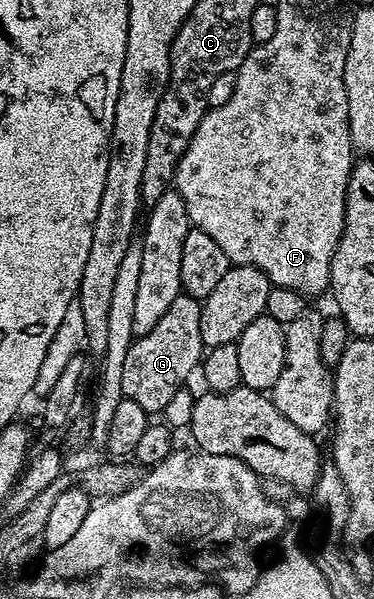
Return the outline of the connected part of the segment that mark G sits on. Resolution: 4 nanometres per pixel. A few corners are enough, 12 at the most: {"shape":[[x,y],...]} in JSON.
{"shape":[[179,295],[124,355],[122,396],[161,414],[204,356]]}

